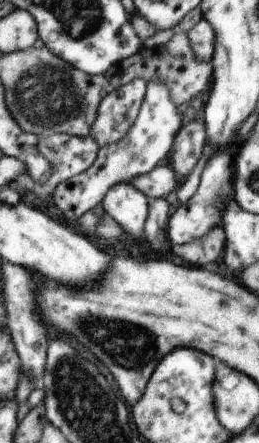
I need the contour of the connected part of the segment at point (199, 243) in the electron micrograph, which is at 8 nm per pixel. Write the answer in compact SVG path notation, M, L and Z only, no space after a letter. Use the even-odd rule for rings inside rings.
M220 224L213 229L209 229L208 233L197 240L191 240L183 245L171 245L170 249L171 253L175 257L179 257L181 261L185 261L189 265L195 265L195 267L203 267L203 265L219 258L221 249L224 249L224 243L225 233Z

